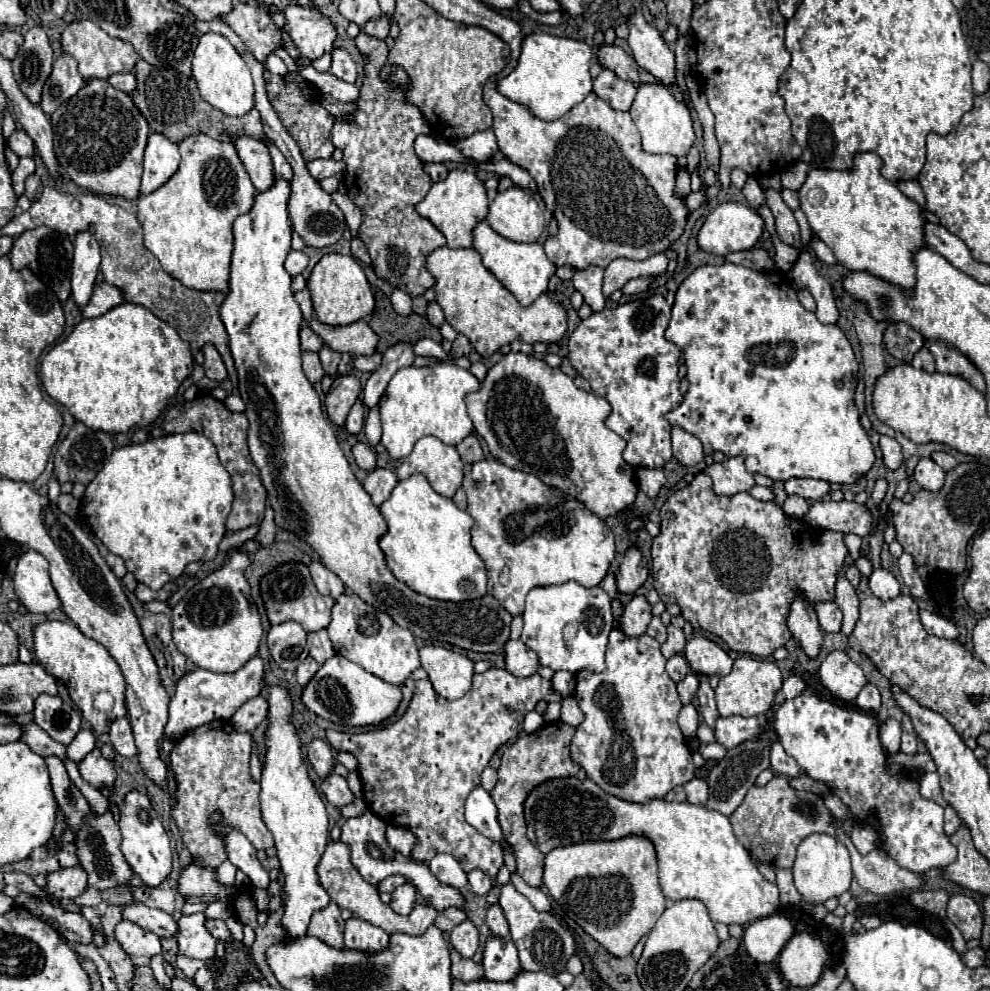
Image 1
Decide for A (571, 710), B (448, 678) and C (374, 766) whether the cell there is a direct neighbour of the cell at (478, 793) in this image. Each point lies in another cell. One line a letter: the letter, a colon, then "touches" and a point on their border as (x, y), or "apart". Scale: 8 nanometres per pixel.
A: apart
B: apart
C: touches (476, 828)

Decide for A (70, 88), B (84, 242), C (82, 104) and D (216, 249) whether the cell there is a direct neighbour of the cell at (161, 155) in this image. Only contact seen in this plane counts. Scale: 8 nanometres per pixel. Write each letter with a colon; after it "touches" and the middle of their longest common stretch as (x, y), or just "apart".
A: apart
B: apart
C: touches (142, 163)
D: touches (170, 177)

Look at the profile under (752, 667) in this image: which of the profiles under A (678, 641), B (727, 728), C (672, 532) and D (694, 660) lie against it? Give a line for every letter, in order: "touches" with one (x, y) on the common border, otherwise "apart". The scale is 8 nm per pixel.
A: apart
B: touches (741, 716)
C: touches (756, 656)
D: touches (729, 672)

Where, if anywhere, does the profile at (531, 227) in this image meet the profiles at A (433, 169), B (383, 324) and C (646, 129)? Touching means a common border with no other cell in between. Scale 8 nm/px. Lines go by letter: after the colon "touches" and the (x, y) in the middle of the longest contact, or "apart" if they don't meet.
A: apart
B: apart
C: apart

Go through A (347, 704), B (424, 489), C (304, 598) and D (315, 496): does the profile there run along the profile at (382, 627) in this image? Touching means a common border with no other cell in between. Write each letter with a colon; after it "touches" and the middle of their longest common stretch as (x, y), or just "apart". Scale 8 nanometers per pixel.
A: touches (367, 670)
B: apart
C: touches (330, 614)
D: touches (383, 611)

